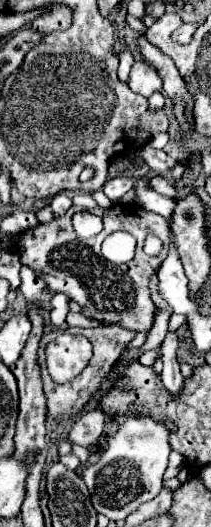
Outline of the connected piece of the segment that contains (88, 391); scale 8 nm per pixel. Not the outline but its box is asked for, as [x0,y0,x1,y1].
[42,325,136,423]

